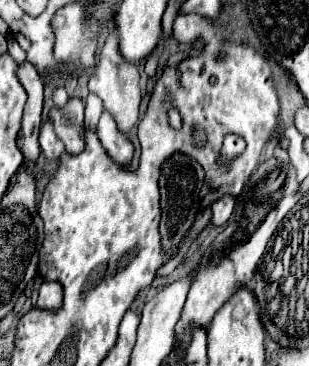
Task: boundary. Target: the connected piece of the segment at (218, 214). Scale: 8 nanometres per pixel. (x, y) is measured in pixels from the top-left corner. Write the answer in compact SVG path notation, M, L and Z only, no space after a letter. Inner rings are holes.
M222 196L220 200L216 200L210 208L212 208L212 224L214 226L222 226L234 212L236 200L232 196Z

